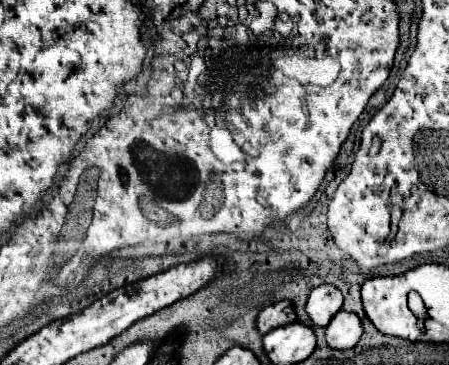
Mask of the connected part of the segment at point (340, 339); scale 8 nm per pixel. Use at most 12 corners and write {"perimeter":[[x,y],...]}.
{"perimeter":[[339,311],[325,329],[331,349],[357,345],[363,325]]}

